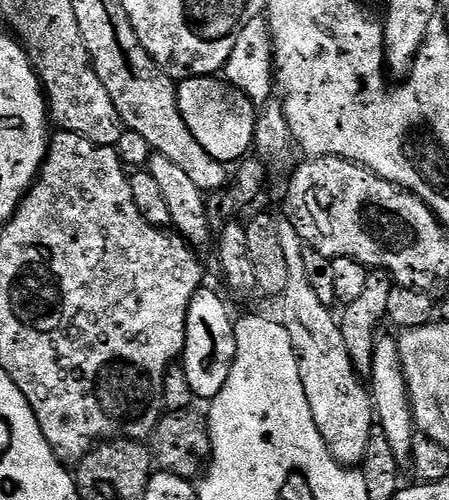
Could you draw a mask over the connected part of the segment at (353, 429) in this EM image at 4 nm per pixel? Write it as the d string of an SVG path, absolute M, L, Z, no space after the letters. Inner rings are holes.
M286 218L277 223L276 229L278 242L282 242L282 251L286 254L286 290L278 298L278 319L286 334L290 334L296 351L302 390L306 390L314 426L318 426L318 434L322 434L336 460L348 466L359 465L374 427L374 405L369 389L351 362L337 317L332 317L331 310L324 305L327 304L325 297L314 294L314 286L310 286L310 278L306 278L306 265L302 263L304 241Z

